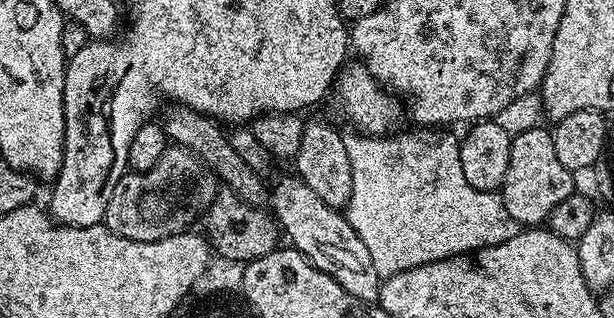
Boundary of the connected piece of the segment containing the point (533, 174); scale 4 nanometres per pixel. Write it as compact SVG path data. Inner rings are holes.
M531 126L520 134L516 133L509 148L509 172L505 172L501 187L505 212L509 212L509 216L513 216L520 227L538 227L546 223L549 212L553 212L553 208L557 208L565 196L576 193L575 178L576 175L567 170L561 160L557 160L550 129Z

